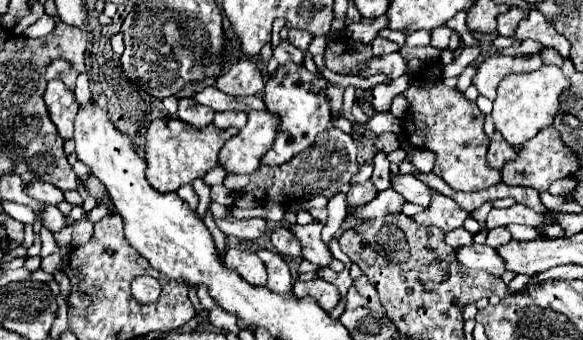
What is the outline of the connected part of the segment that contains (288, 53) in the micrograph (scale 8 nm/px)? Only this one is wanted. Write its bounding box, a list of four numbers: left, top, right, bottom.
[267,28,305,74]

